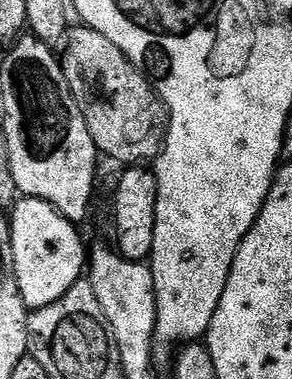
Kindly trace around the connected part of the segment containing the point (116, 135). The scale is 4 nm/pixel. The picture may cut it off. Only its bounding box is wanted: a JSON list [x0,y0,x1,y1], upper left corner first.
[59,27,167,167]

